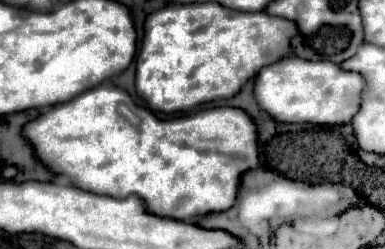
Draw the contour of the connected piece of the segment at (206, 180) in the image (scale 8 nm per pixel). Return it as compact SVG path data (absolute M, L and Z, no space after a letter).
M99 86L81 96L53 106L23 128L33 144L35 156L53 172L69 176L81 190L125 198L137 194L145 200L149 212L175 220L195 220L213 212L229 210L239 192L241 176L259 164L257 124L241 108L207 108L173 120L159 120L151 110L137 106L121 88Z

